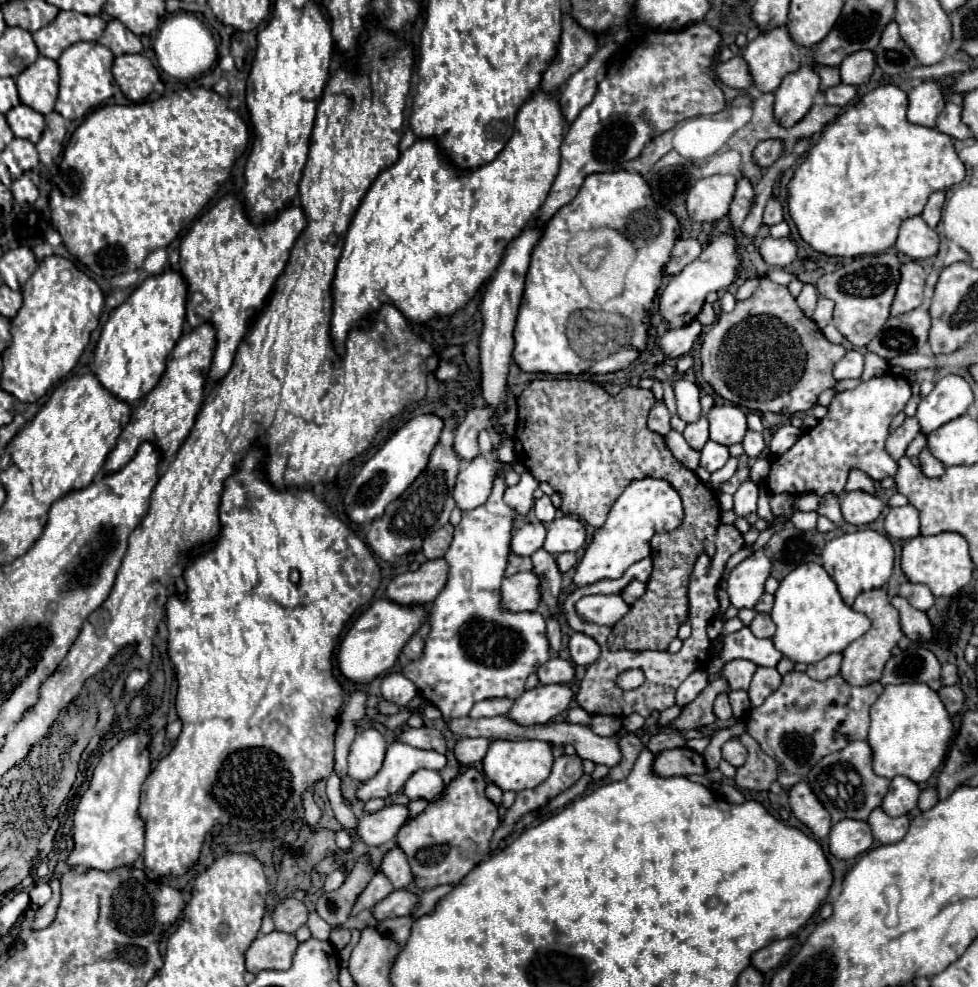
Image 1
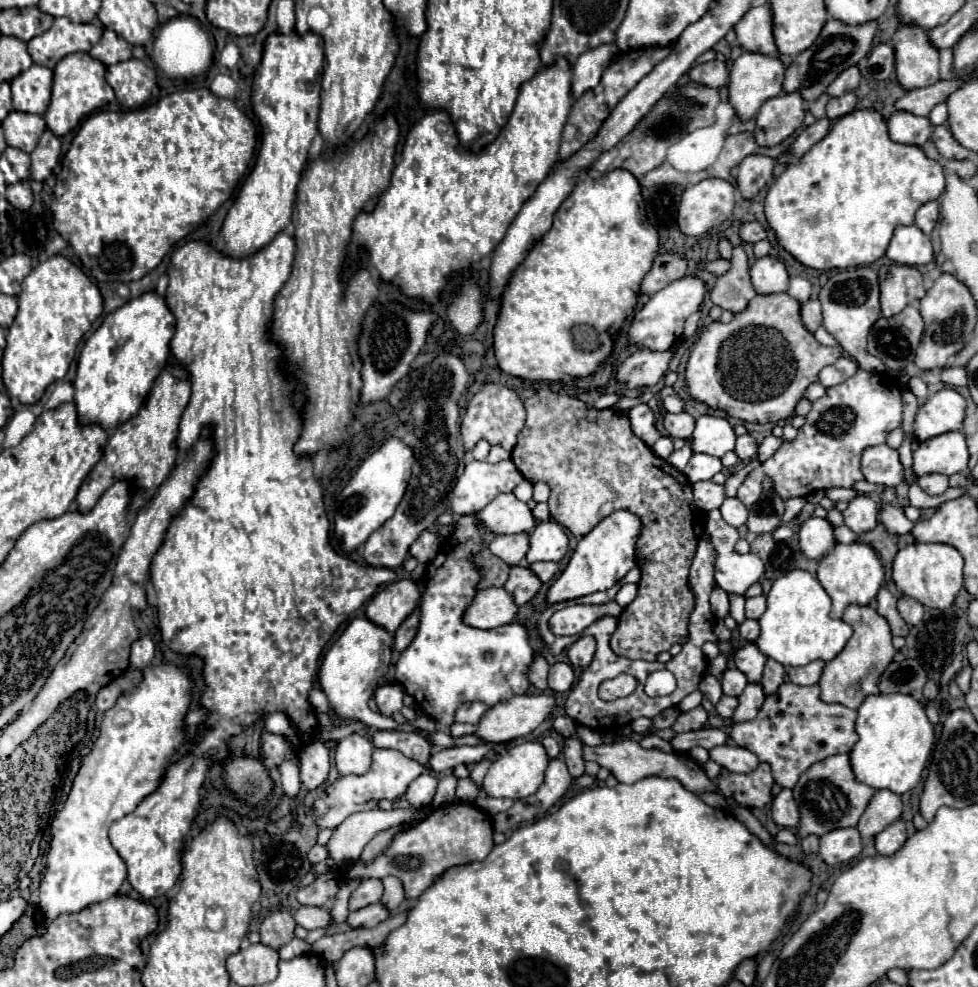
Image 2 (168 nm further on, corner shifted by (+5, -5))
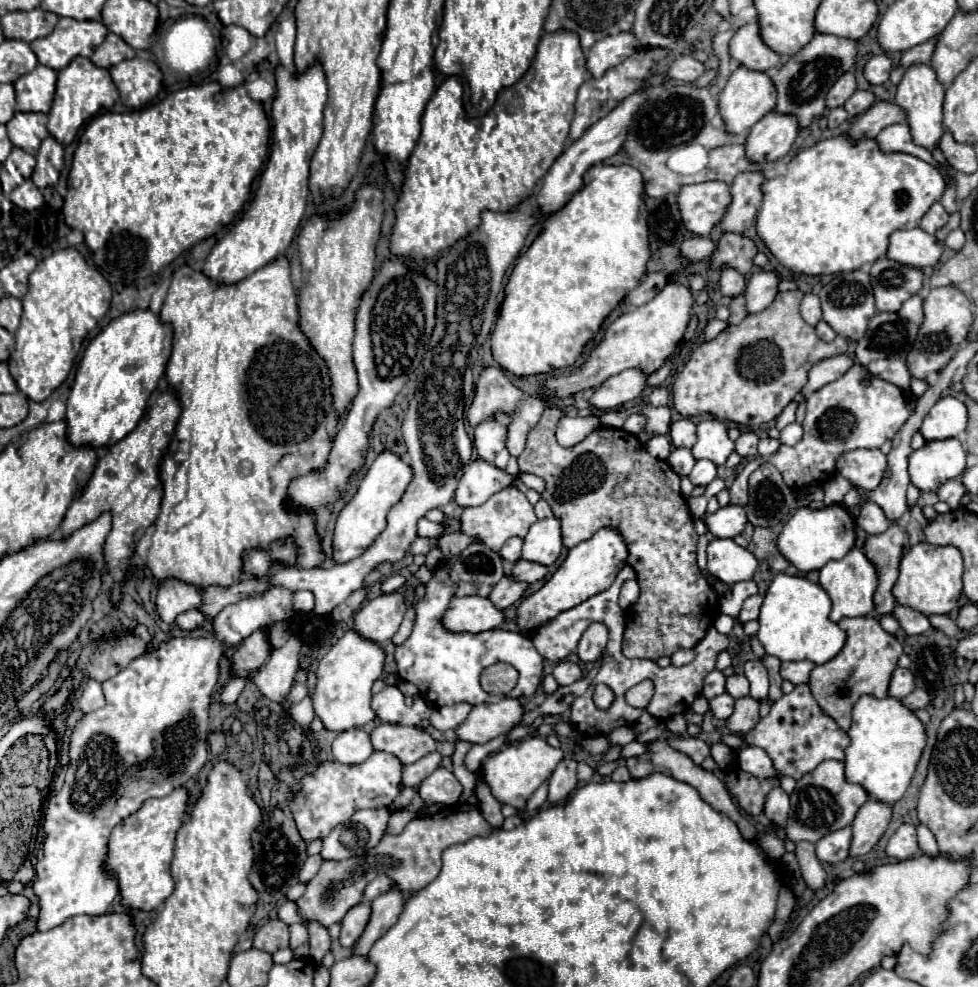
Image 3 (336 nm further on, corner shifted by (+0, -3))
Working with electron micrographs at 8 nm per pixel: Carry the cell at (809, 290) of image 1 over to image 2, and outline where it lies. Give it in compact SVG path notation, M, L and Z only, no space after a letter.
M801 276L791 278L787 294L793 296L793 298L797 298L801 304L805 304L809 300L809 296L811 296L811 284L805 278L801 278Z

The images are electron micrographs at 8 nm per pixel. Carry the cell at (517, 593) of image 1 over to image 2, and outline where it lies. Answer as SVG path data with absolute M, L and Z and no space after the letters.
M503 588L479 590L473 602L465 608L463 622L473 628L491 630L509 624L517 614L517 606Z

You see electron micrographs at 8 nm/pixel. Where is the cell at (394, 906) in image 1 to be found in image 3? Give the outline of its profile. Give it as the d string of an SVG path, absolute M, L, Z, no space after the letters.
M360 902L354 908L350 908L350 912L342 918L342 934L340 934L340 942L342 946L352 946L356 944L356 940L362 936L362 932L368 926L370 920L370 906Z

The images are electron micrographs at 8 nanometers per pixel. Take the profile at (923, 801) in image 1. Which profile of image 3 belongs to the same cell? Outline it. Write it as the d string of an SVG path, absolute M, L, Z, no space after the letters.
M918 824L916 830L918 830L918 844L920 844L920 850L922 850L924 854L936 856L936 854L938 854L938 846L936 846L936 840L934 840L934 834L930 832L930 828L924 826L924 824Z

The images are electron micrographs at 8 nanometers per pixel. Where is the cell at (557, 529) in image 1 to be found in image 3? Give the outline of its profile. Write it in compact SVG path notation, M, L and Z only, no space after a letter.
M546 518L532 524L528 536L524 538L522 558L550 566L552 562L558 560L560 552L562 552L560 522L556 518Z

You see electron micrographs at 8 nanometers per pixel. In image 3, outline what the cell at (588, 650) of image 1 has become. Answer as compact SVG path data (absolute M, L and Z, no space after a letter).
M590 624L588 630L582 634L576 654L582 662L596 662L608 642L608 630L604 624Z

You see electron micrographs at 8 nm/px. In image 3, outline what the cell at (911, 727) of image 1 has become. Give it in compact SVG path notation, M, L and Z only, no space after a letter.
M862 696L854 706L848 736L852 742L844 760L846 780L862 784L872 798L888 804L898 802L906 794L926 746L926 730L920 718L898 698Z

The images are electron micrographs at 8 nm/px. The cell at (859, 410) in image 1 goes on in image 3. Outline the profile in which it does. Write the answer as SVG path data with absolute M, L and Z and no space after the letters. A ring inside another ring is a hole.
M854 364L850 372L842 378L822 386L812 392L806 400L806 418L802 422L804 438L796 446L780 446L772 456L752 458L730 486L730 504L748 504L748 478L764 462L776 464L782 472L784 482L792 490L806 490L810 486L820 486L834 476L834 464L842 454L856 448L880 448L886 440L892 440L900 426L908 420L910 410L902 390L874 374L870 374L862 364ZM864 376L868 382L864 382Z

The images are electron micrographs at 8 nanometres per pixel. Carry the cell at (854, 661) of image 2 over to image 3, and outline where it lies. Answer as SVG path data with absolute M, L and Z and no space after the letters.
M872 616L842 618L838 626L846 630L848 640L836 658L814 668L814 672L810 674L810 688L820 708L828 712L828 716L832 716L842 730L848 730L852 724L852 708L860 696L888 696L888 684L902 654L902 644L892 634L882 630L880 622Z

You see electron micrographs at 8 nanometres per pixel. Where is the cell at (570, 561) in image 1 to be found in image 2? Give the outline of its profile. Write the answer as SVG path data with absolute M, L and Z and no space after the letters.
M533 562L533 564L529 564L529 570L533 570L533 574L541 582L549 582L557 574L559 566L557 566L557 562Z

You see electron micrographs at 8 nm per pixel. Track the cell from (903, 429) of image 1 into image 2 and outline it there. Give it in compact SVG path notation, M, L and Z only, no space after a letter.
M887 444L871 446L863 450L861 456L861 472L865 482L883 484L883 486L899 486L903 482L903 466L899 462L897 450Z

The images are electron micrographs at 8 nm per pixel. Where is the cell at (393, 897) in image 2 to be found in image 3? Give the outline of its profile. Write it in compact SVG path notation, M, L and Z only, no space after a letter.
M392 888L390 892L378 896L378 900L374 900L370 906L372 906L370 924L366 926L366 932L360 936L360 940L356 942L354 954L368 954L372 944L388 928L392 928L396 924L398 916L402 914L402 908L404 908L404 898L402 898L402 892L398 888Z

